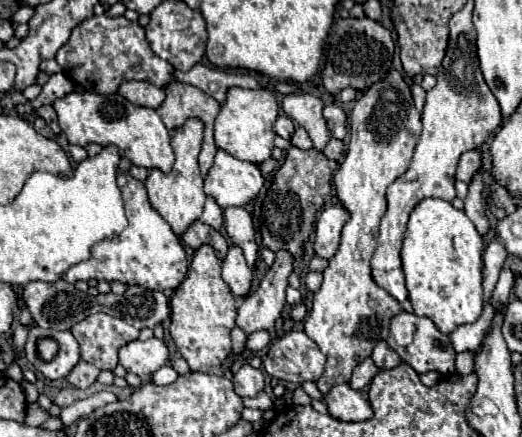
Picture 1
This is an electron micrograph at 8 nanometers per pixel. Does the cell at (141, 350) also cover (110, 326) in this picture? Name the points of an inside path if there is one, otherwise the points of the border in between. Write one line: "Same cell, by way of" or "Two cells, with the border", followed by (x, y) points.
Two cells, with the border (119, 364), (118, 351), (120, 350), (120, 347), (123, 347), (124, 345), (126, 345), (126, 343), (131, 343), (132, 341), (139, 340)

